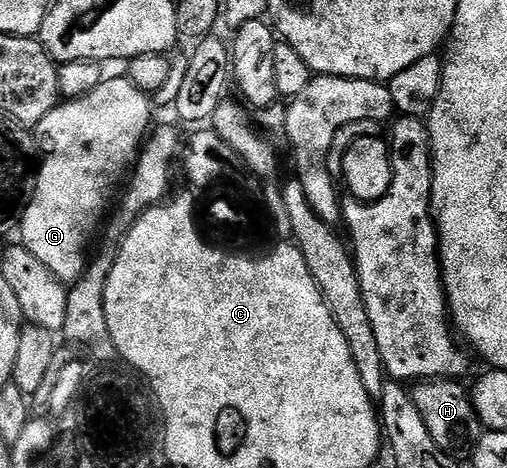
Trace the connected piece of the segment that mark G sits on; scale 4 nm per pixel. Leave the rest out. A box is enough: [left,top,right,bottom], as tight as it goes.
[18,76,154,283]

